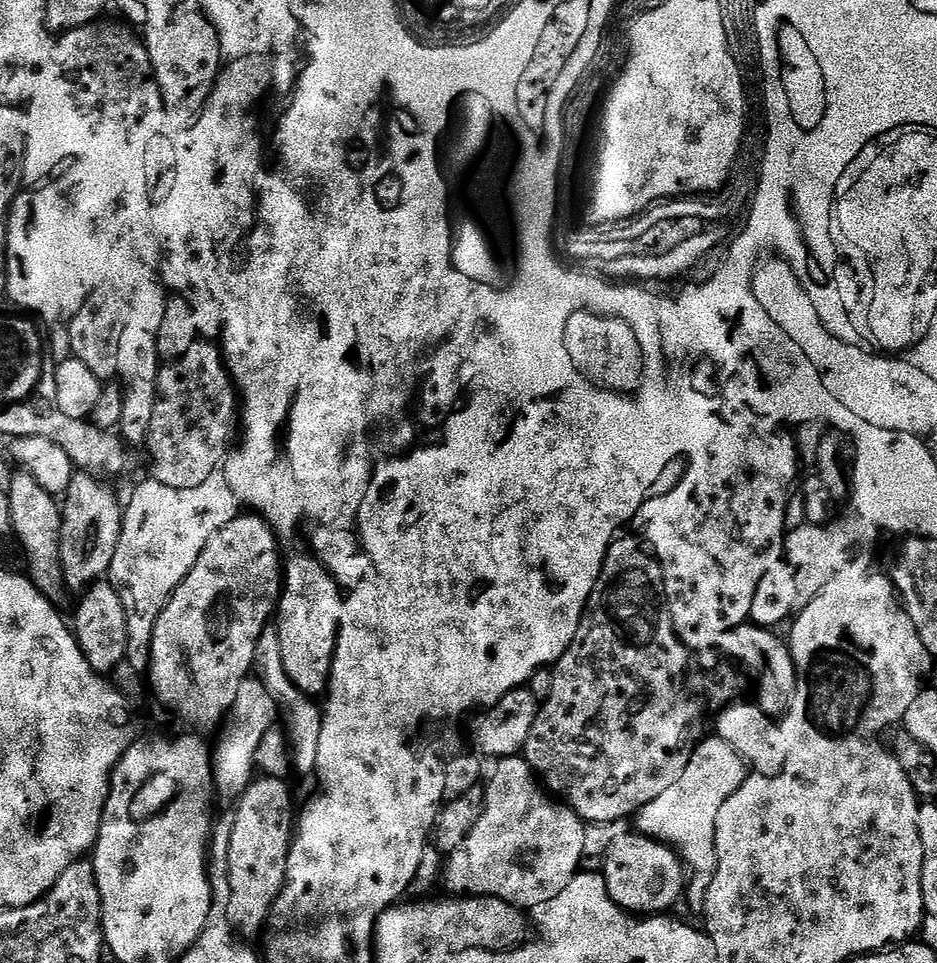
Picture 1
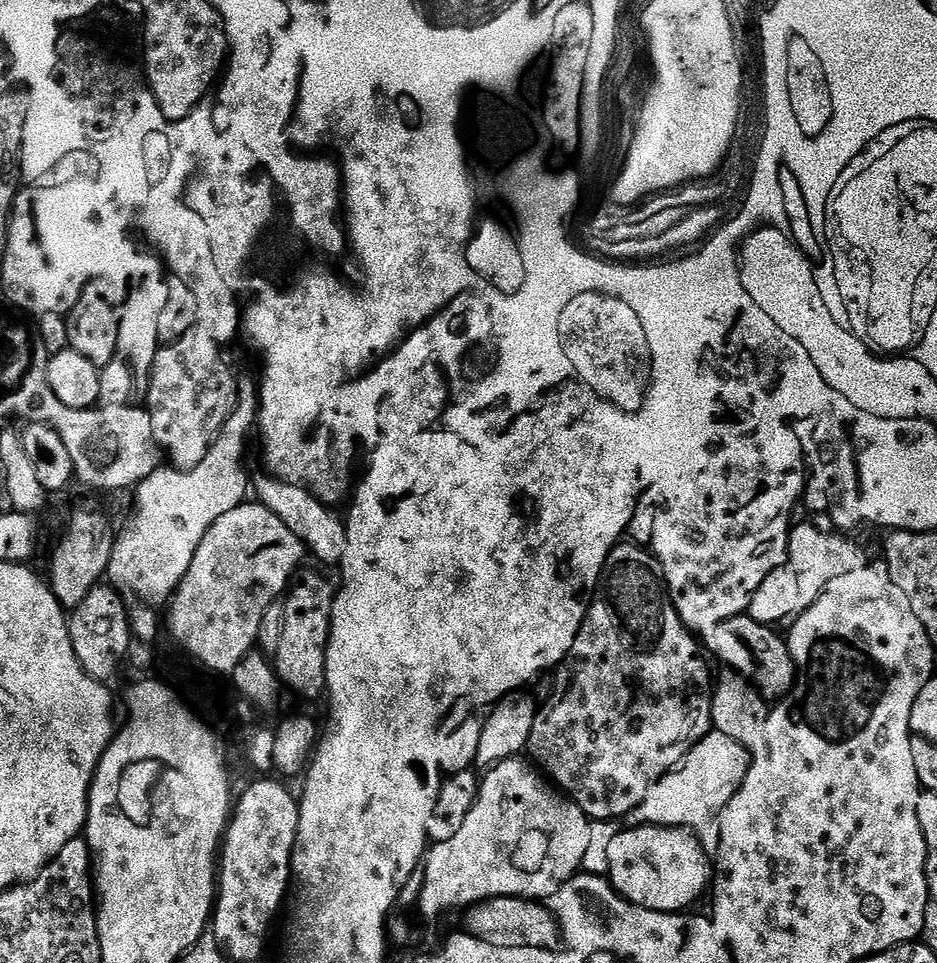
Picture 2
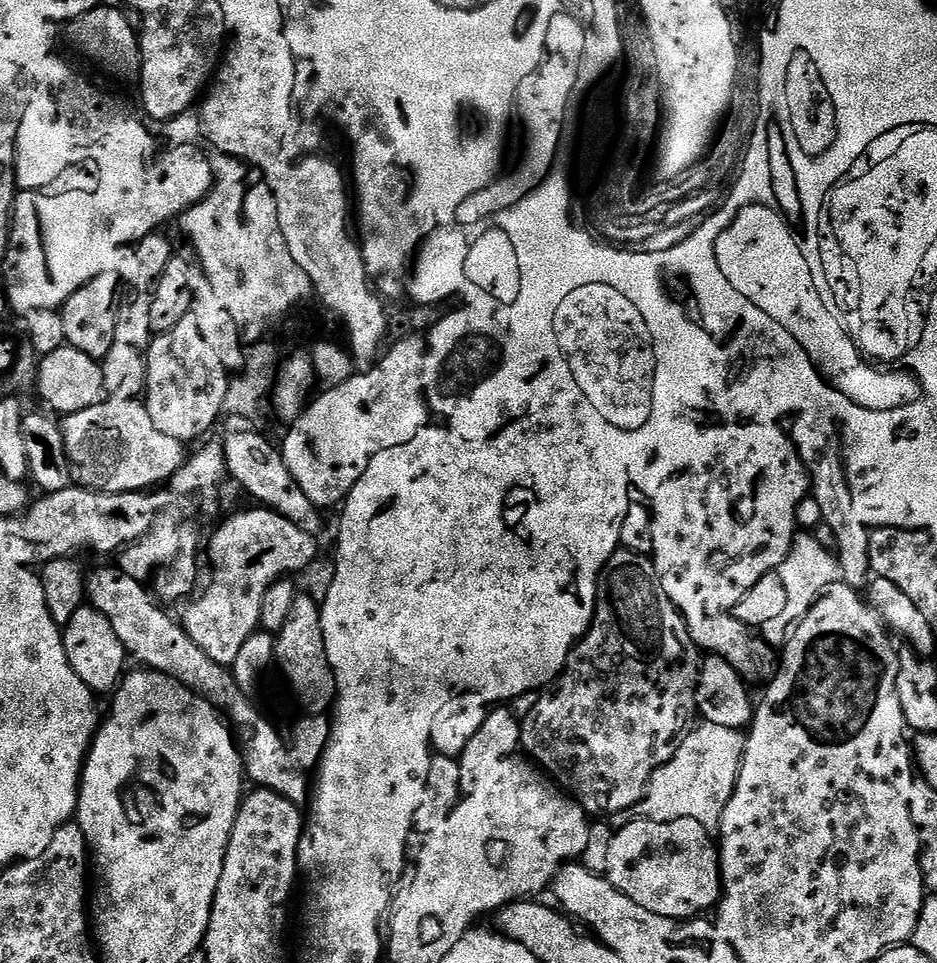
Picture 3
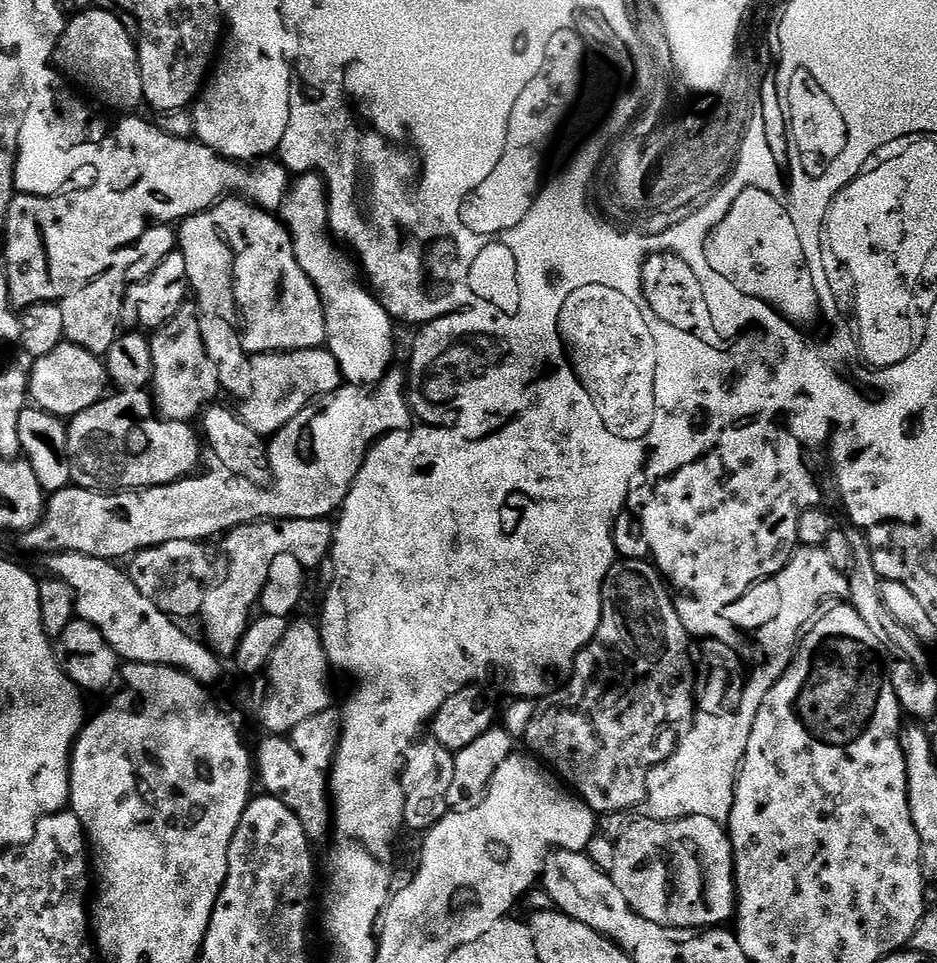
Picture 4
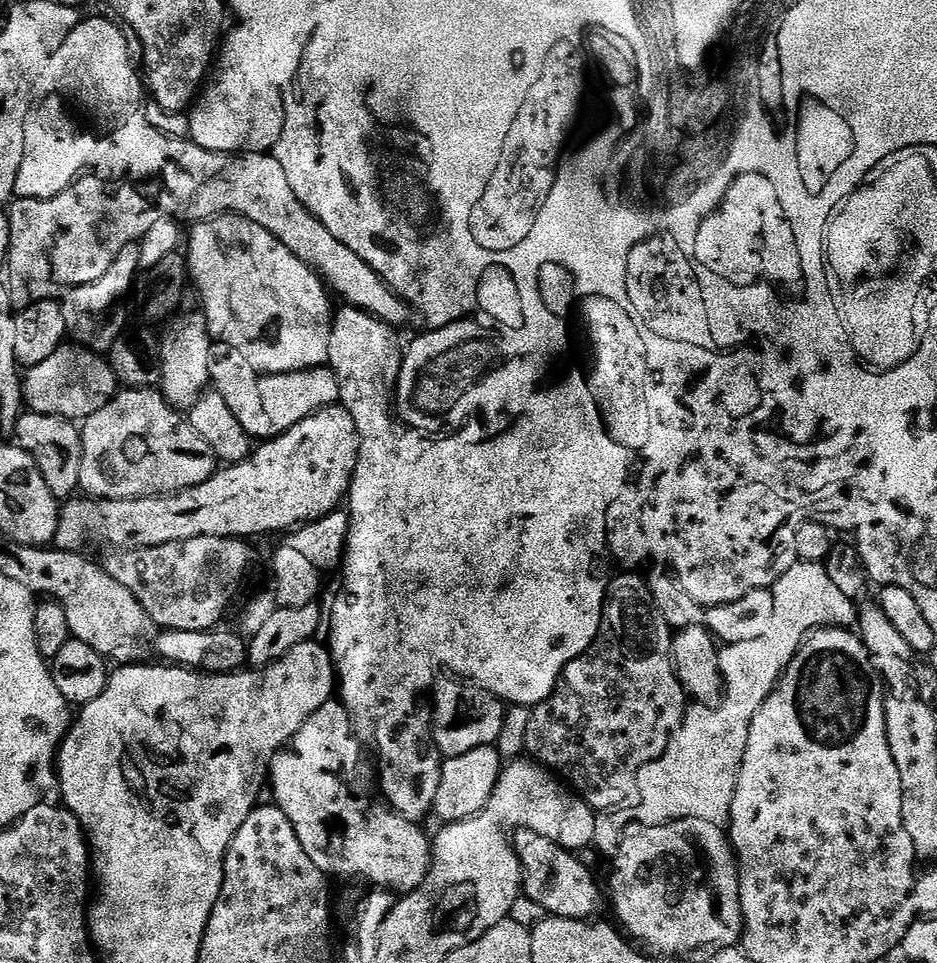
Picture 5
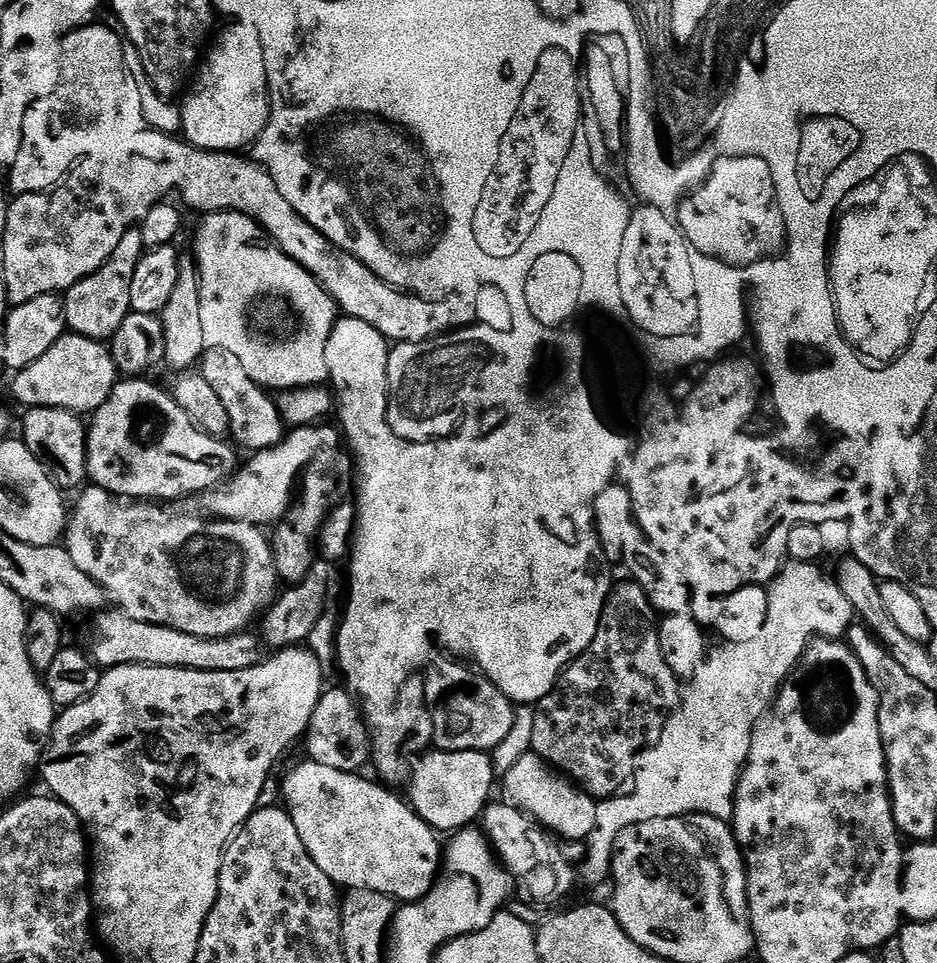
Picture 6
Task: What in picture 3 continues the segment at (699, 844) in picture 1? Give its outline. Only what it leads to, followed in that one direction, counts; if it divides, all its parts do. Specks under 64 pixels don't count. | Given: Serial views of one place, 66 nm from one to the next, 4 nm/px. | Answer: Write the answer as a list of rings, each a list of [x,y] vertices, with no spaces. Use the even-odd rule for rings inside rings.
[[[707,722],[693,728],[674,758],[670,758],[670,762],[663,764],[650,778],[647,792],[634,809],[635,815],[646,820],[694,818],[694,822],[702,822],[704,828],[715,829],[725,804],[736,789],[745,743],[745,733],[738,729]]]

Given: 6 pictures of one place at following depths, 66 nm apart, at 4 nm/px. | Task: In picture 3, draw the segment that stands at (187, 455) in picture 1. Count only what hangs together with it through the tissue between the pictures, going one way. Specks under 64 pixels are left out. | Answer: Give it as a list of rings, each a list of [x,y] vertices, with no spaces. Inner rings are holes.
[[[189,314],[168,332],[153,335],[146,349],[148,373],[142,402],[148,407],[154,426],[181,442],[207,437],[216,419],[226,412],[224,403],[230,372],[217,359],[206,338],[202,338],[199,324],[199,315]]]

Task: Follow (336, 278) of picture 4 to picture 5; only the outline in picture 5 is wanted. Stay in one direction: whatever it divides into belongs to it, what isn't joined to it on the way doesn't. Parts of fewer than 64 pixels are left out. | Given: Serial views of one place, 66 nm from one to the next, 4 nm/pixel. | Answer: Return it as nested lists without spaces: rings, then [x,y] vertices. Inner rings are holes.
[[[344,306],[332,317],[332,329],[329,332],[328,363],[327,367],[338,378],[340,387],[339,403],[347,409],[354,418],[358,431],[363,428],[392,428],[397,421],[390,405],[396,392],[396,380],[400,377],[400,364],[404,361],[400,332],[386,321],[372,316],[368,312],[356,307]]]

